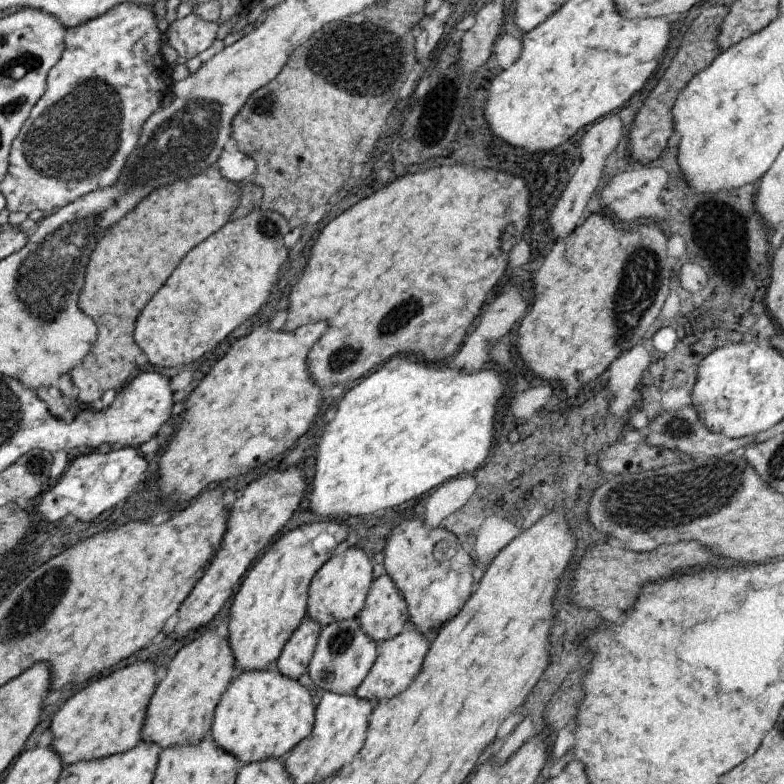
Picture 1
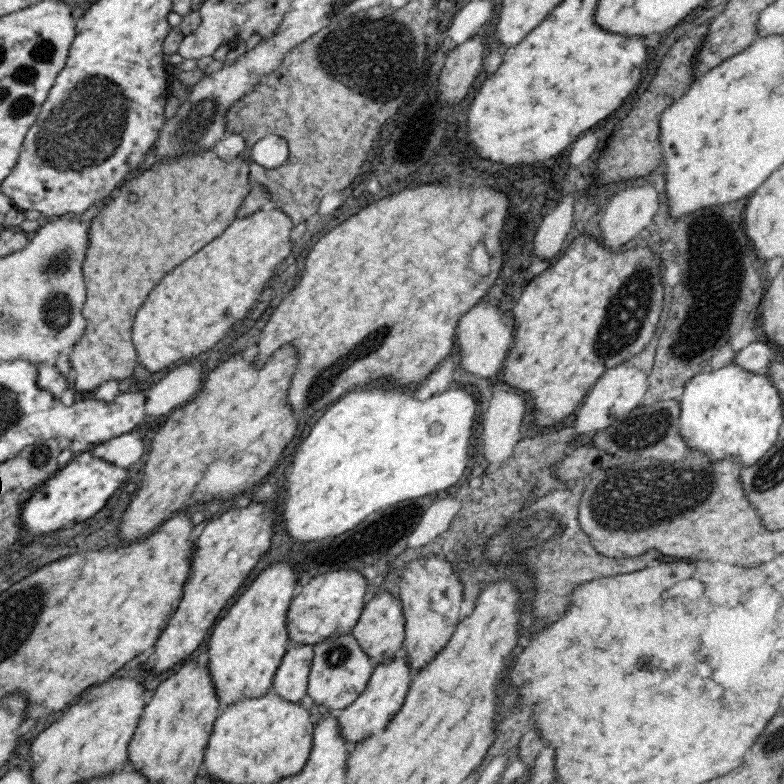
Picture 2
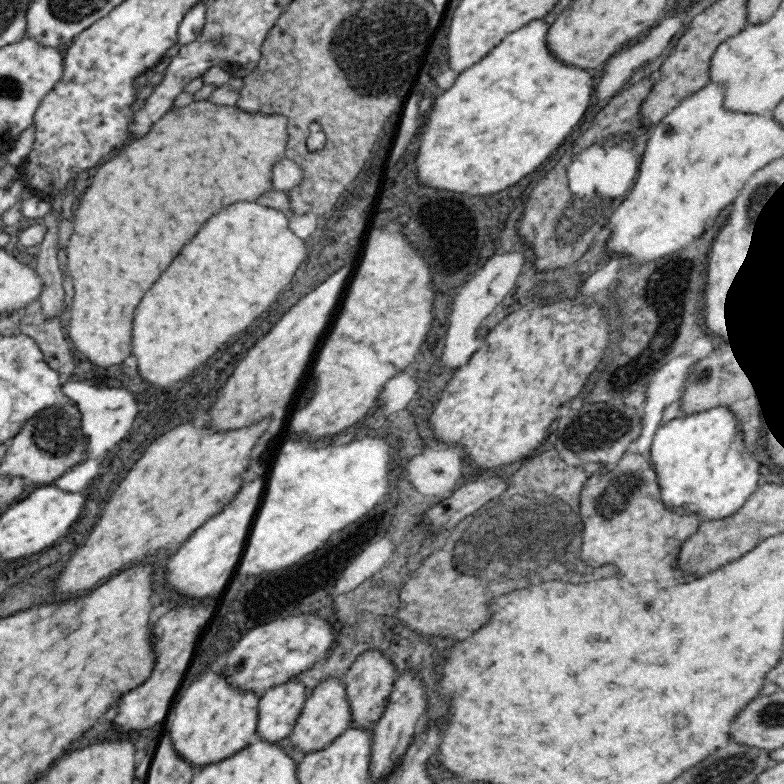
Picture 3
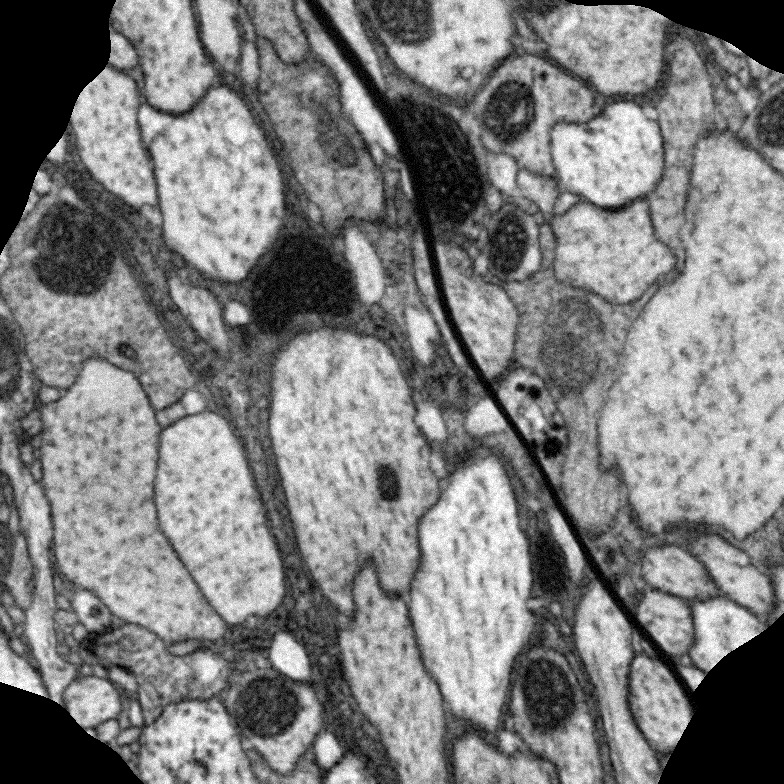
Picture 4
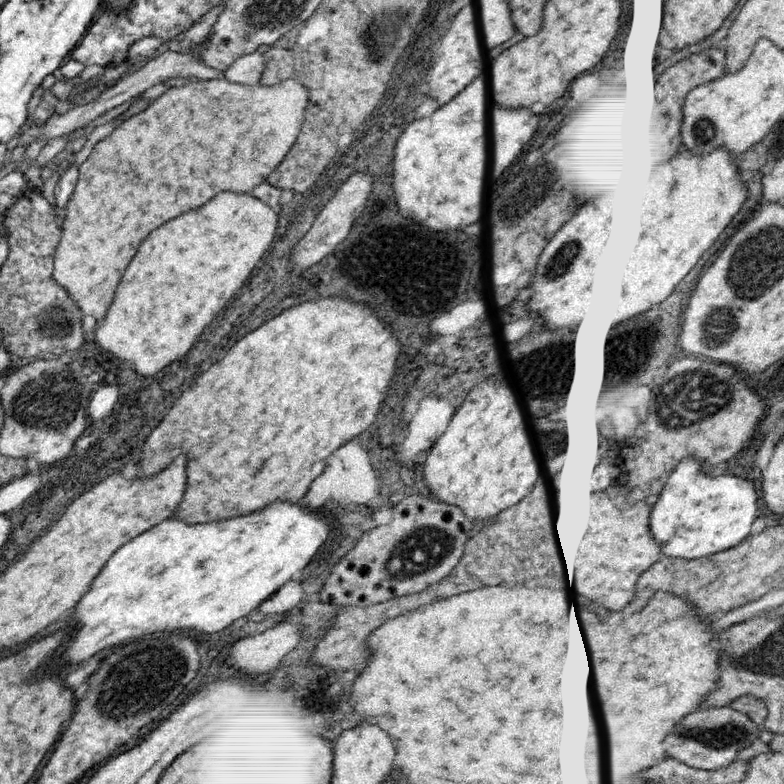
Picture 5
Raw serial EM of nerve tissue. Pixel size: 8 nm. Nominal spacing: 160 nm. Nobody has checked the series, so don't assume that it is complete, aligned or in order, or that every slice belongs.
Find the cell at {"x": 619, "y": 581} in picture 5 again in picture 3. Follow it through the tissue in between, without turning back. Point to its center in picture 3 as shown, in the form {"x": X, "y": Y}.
{"x": 624, "y": 524}

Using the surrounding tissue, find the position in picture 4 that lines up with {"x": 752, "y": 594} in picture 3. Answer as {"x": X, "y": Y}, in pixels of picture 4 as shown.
{"x": 729, "y": 156}

